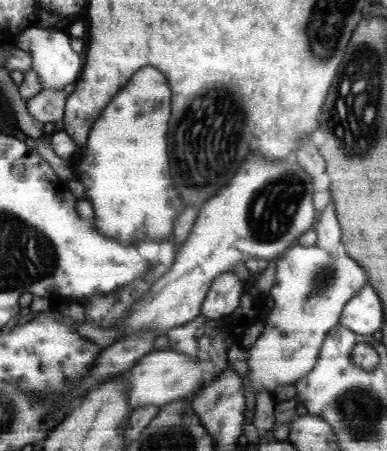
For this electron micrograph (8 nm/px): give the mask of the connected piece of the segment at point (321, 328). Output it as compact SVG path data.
M295 243L277 258L276 269L267 309L259 317L265 330L247 353L251 387L256 395L263 390L272 396L275 387L294 384L310 372L329 330L339 324L346 301L368 284L354 259L348 255L331 257L316 245L303 247Z

